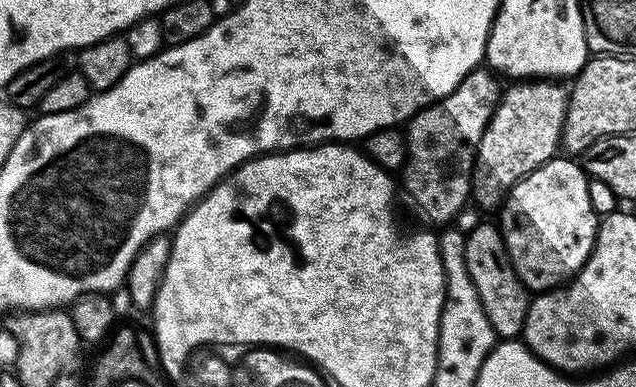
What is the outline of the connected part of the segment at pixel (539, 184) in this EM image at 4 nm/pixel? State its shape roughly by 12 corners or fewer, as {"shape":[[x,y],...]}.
{"shape":[[556,155],[501,206],[531,291],[575,276],[600,218],[578,160]]}

